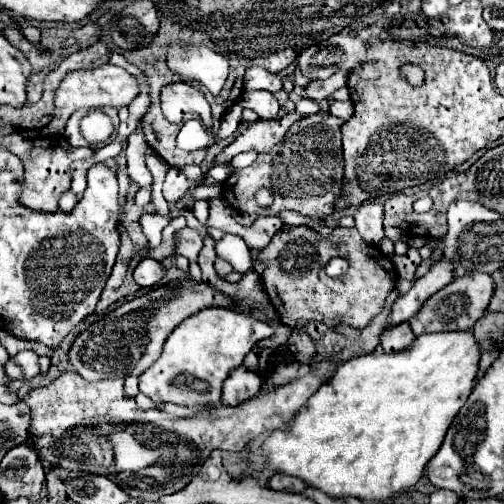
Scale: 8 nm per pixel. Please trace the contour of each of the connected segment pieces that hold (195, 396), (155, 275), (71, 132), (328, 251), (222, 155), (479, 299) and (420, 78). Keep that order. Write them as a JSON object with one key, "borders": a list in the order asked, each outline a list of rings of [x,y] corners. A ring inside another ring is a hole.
{"borders":[[[[207,308],[203,312],[197,312],[195,316],[189,316],[187,320],[183,320],[183,324],[179,324],[171,332],[171,336],[167,338],[163,346],[163,354],[159,356],[159,360],[147,372],[139,376],[139,390],[145,396],[149,396],[153,402],[171,402],[171,404],[189,406],[189,408],[215,406],[221,402],[221,388],[229,372],[241,366],[243,358],[257,344],[257,340],[263,340],[269,336],[271,336],[271,326],[251,316],[237,314],[227,308],[213,308],[213,310]]],[[[145,258],[135,268],[133,278],[135,278],[135,282],[139,286],[147,286],[149,288],[149,286],[155,286],[163,278],[163,274],[165,274],[165,268],[163,268],[161,262],[157,262],[153,258]]],[[[83,110],[75,112],[75,114],[69,118],[69,122],[67,122],[67,126],[65,126],[65,132],[63,132],[65,138],[67,138],[67,142],[73,147],[91,146],[91,144],[83,138],[83,134],[81,134],[81,130],[79,130],[81,118],[83,118]]],[[[285,226],[273,236],[269,246],[259,252],[253,266],[259,264],[265,264],[261,280],[269,302],[279,310],[281,322],[293,328],[303,328],[309,320],[365,328],[383,310],[389,292],[397,284],[393,264],[379,248],[373,250],[359,232],[355,232],[355,227],[335,228],[329,236],[323,236],[309,226]],[[345,254],[349,270],[339,278],[329,278],[325,264],[331,256]]],[[[293,112],[293,114],[287,114],[287,116],[277,118],[277,120],[257,120],[257,122],[253,122],[245,132],[241,132],[229,146],[225,146],[215,156],[211,166],[229,164],[231,158],[239,152],[249,152],[249,150],[255,150],[259,154],[269,152],[285,136],[287,128],[299,118],[303,118],[303,116]]],[[[471,272],[471,276],[453,280],[449,286],[433,294],[427,300],[427,304],[419,310],[419,314],[409,320],[409,324],[415,336],[431,332],[469,332],[475,326],[475,322],[487,312],[493,292],[495,292],[495,280],[491,276],[483,276],[483,272]]],[[[403,64],[401,66],[401,76],[411,86],[423,86],[423,82],[425,82],[425,72],[421,70],[421,66],[415,66],[415,64]]]]}

